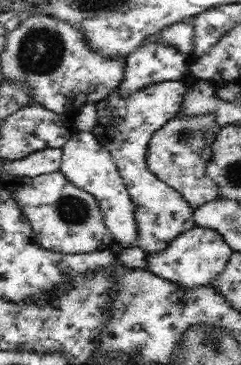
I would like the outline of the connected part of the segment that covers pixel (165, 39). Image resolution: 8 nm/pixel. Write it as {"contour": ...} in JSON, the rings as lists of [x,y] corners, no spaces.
{"contour":[[[188,16],[159,28],[155,33],[146,35],[142,45],[157,43],[159,46],[171,47],[190,60],[194,54],[194,47],[196,47],[194,19],[195,16]]]}

